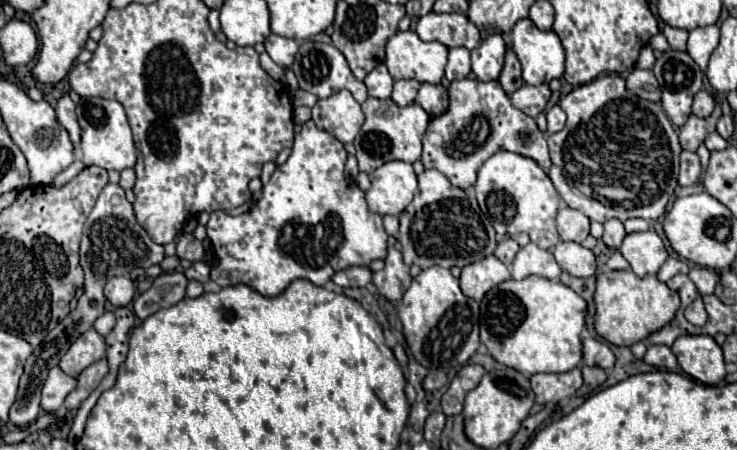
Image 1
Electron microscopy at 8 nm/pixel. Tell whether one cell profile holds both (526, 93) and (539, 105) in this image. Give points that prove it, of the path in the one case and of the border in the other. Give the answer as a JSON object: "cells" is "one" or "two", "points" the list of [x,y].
{"cells":"one","points":[[533,101]]}

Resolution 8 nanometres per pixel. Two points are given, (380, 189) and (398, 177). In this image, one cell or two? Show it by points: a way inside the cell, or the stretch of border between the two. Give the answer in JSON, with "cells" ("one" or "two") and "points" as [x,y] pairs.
{"cells":"one","points":[[389,181]]}

